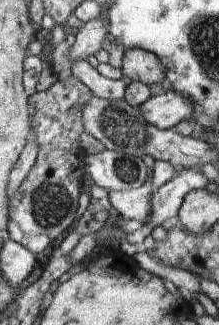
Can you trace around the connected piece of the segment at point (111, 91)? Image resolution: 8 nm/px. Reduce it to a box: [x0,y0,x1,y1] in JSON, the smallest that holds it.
[71,59,129,102]

